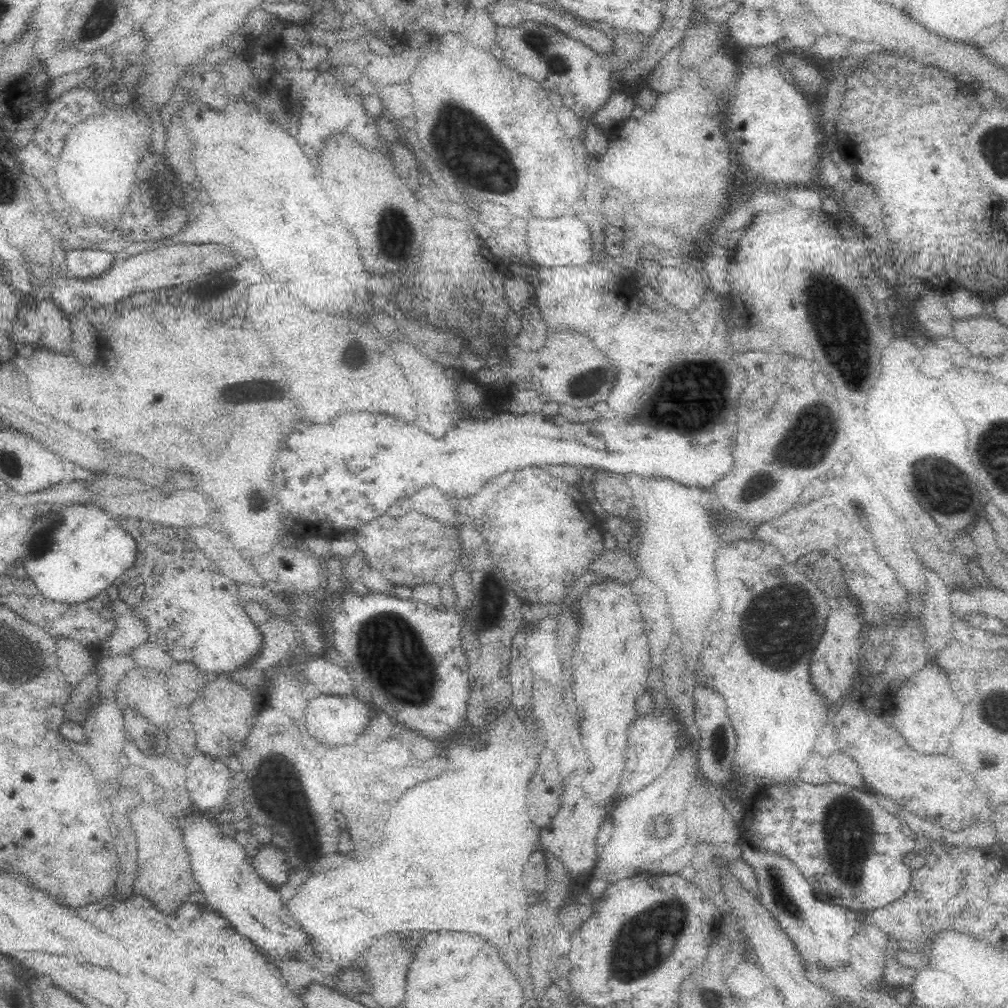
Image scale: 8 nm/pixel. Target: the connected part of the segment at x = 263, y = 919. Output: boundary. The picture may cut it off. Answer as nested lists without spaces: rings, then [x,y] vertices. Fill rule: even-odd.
[[[226,834],[226,836],[222,836],[222,838],[220,838],[220,840],[218,840],[218,842],[208,842],[208,846],[204,846],[204,848],[202,848],[202,850],[200,850],[200,852],[198,852],[198,854],[196,854],[196,856],[194,856],[194,858],[190,858],[190,866],[192,866],[192,868],[190,868],[190,870],[192,870],[192,874],[194,874],[194,880],[196,880],[196,882],[198,882],[198,884],[200,884],[200,888],[202,888],[202,890],[204,890],[204,892],[206,892],[206,894],[204,894],[204,900],[200,900],[200,902],[204,902],[205,906],[212,908],[212,910],[214,910],[216,912],[216,914],[220,915],[221,917],[224,917],[231,924],[232,928],[240,936],[249,938],[258,947],[258,950],[260,950],[260,948],[262,948],[262,950],[264,950],[264,952],[268,952],[268,954],[266,954],[266,956],[268,956],[268,958],[270,958],[270,959],[273,959],[275,957],[280,957],[280,958],[286,959],[286,958],[292,956],[292,952],[294,952],[294,950],[298,950],[298,948],[302,948],[302,946],[310,946],[310,944],[312,944],[312,941],[310,941],[310,939],[308,939],[308,935],[306,935],[306,933],[304,933],[304,931],[302,931],[302,929],[300,929],[300,925],[298,925],[298,923],[296,923],[296,921],[294,921],[294,919],[292,919],[292,917],[290,917],[290,915],[288,915],[288,913],[286,913],[286,909],[284,909],[284,907],[282,907],[282,901],[278,897],[276,888],[271,887],[254,870],[254,867],[252,867],[252,865],[250,863],[249,856],[246,854],[245,850],[242,850],[242,846],[240,846],[240,844],[238,844],[238,842],[236,842],[236,846],[234,846],[234,848],[236,848],[236,852],[234,852],[234,856],[236,856],[236,858],[234,858],[234,856],[232,856],[232,840],[230,840],[230,836],[228,834]]]

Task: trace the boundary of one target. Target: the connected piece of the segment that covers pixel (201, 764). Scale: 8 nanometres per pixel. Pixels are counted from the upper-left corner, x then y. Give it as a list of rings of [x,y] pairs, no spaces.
[[[191,751],[186,762],[187,789],[189,797],[192,801],[192,806],[196,810],[212,810],[218,808],[224,810],[228,795],[231,793],[236,780],[231,776],[231,771],[227,768],[225,760],[213,760],[204,753],[194,753]]]

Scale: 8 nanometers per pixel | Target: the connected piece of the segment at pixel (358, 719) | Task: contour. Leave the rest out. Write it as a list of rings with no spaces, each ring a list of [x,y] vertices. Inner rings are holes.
[[[363,694],[352,695],[352,698],[342,697],[341,695],[322,695],[320,698],[314,698],[310,704],[301,704],[308,706],[303,708],[305,712],[302,718],[306,718],[307,730],[316,738],[322,740],[326,746],[342,746],[342,744],[352,744],[358,734],[366,728],[366,724],[374,718],[374,710],[368,710],[362,702],[356,698],[362,698]],[[334,708],[334,710],[332,710]]]

